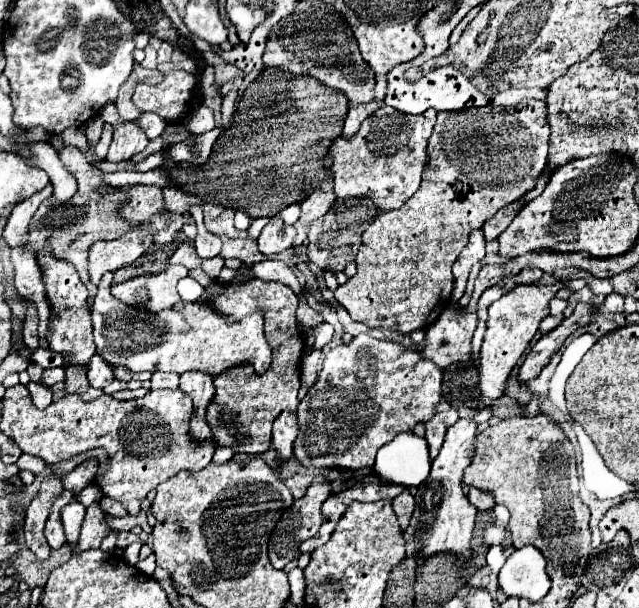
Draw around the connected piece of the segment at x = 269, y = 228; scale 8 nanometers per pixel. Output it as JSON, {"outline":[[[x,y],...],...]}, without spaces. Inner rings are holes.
{"outline":[[[272,217],[272,221],[262,229],[258,237],[258,251],[266,257],[272,257],[288,247],[292,247],[294,241],[294,227],[284,227],[280,217]]]}

